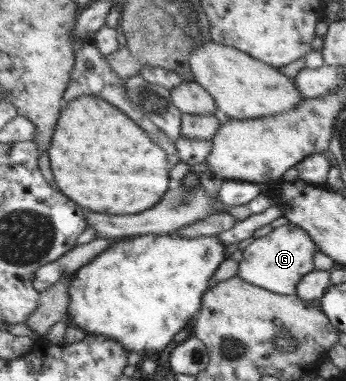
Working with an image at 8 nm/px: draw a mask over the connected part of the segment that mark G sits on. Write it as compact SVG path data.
M288 223L276 227L272 232L254 240L242 252L236 276L260 288L283 295L296 295L296 284L309 272L315 270L314 255L317 246L310 236L296 226Z

